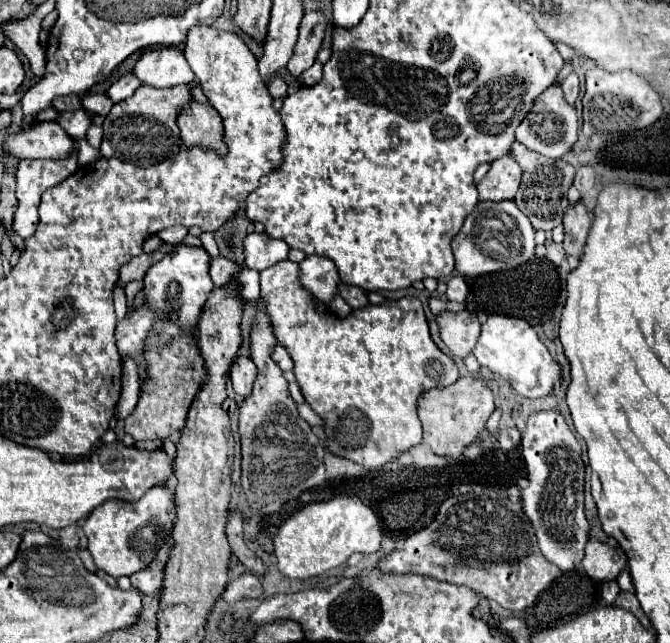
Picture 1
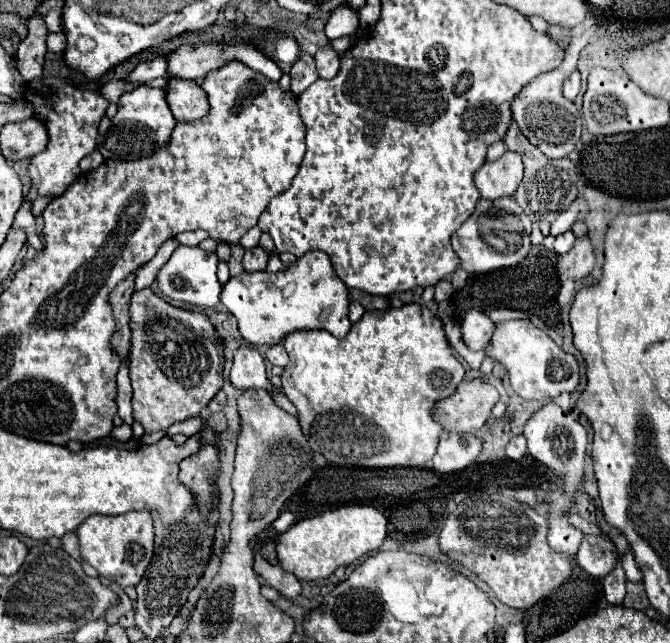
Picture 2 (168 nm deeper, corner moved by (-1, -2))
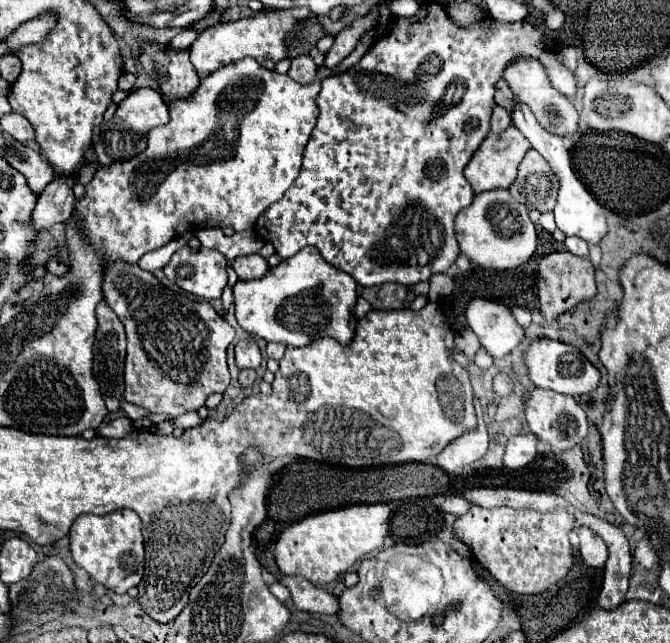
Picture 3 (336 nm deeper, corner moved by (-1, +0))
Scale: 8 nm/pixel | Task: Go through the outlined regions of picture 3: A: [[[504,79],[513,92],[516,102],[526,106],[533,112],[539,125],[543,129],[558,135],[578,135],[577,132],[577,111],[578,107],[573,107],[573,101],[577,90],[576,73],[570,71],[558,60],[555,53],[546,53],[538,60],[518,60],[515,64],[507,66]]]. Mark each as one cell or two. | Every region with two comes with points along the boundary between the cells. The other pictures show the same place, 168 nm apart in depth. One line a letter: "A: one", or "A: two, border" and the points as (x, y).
A: two, border (538, 59), (544, 67), (551, 84), (572, 100)

